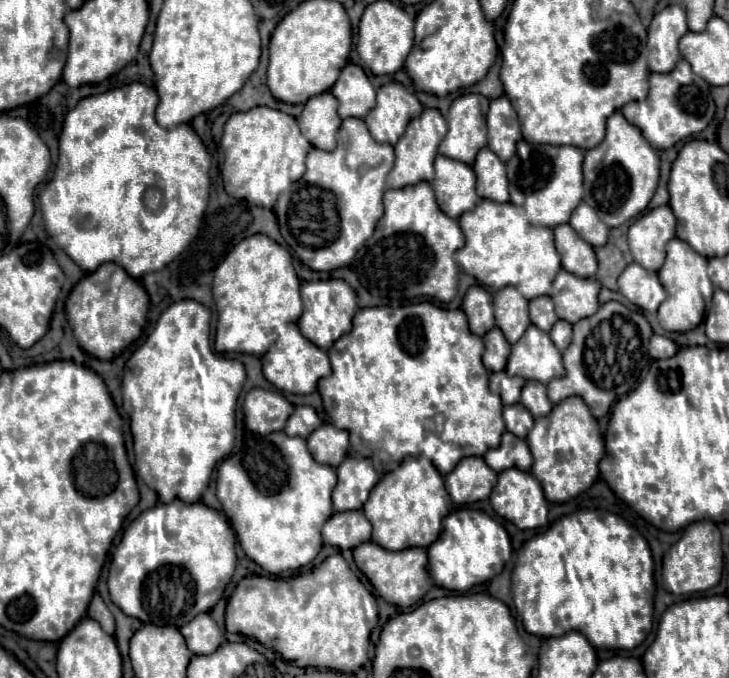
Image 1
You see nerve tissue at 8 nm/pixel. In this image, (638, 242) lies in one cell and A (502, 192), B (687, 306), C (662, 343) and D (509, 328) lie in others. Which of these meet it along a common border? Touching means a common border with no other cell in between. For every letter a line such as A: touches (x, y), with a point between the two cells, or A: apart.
A: apart
B: touches (665, 253)
C: apart
D: apart

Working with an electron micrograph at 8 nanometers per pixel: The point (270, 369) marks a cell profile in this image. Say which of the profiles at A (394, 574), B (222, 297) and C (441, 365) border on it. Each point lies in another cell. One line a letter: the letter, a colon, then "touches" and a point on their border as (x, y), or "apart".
A: apart
B: touches (274, 328)
C: touches (329, 374)

